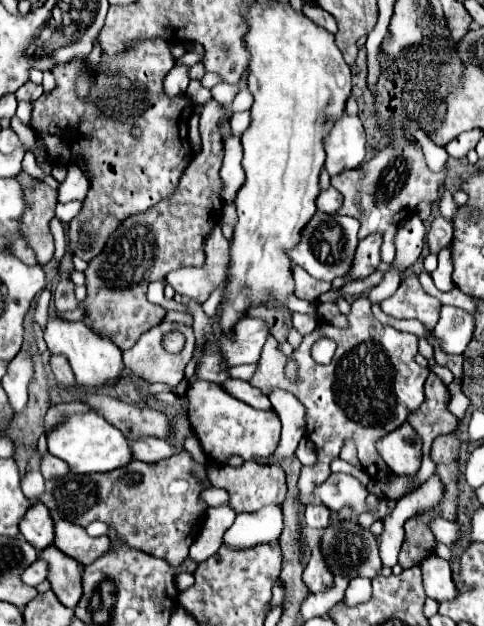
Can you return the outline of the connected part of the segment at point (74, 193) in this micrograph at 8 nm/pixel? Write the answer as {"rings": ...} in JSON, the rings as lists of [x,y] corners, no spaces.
{"rings":[[[75,162],[67,164],[67,180],[61,182],[59,188],[59,202],[71,202],[71,200],[83,200],[87,196],[89,182],[83,176],[81,168]]]}

